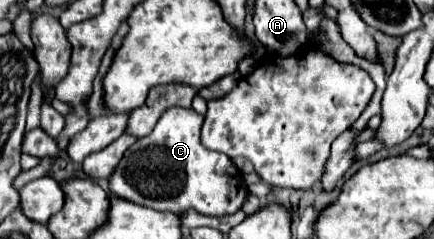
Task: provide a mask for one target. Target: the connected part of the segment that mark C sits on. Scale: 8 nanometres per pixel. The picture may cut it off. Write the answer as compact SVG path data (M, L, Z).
M171 107L157 121L151 135L137 139L123 155L119 167L109 179L109 189L133 203L179 213L179 209L197 209L203 215L229 215L237 213L249 191L243 175L235 163L217 151L209 151L201 145L201 127L205 117L195 109Z

